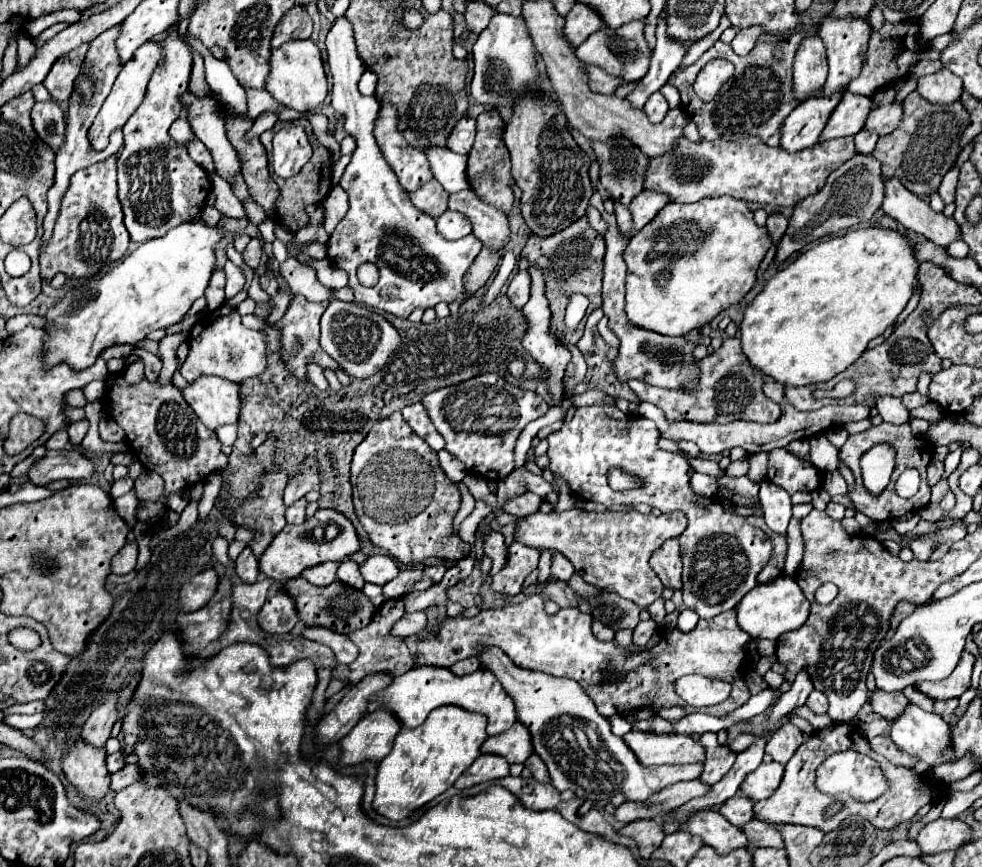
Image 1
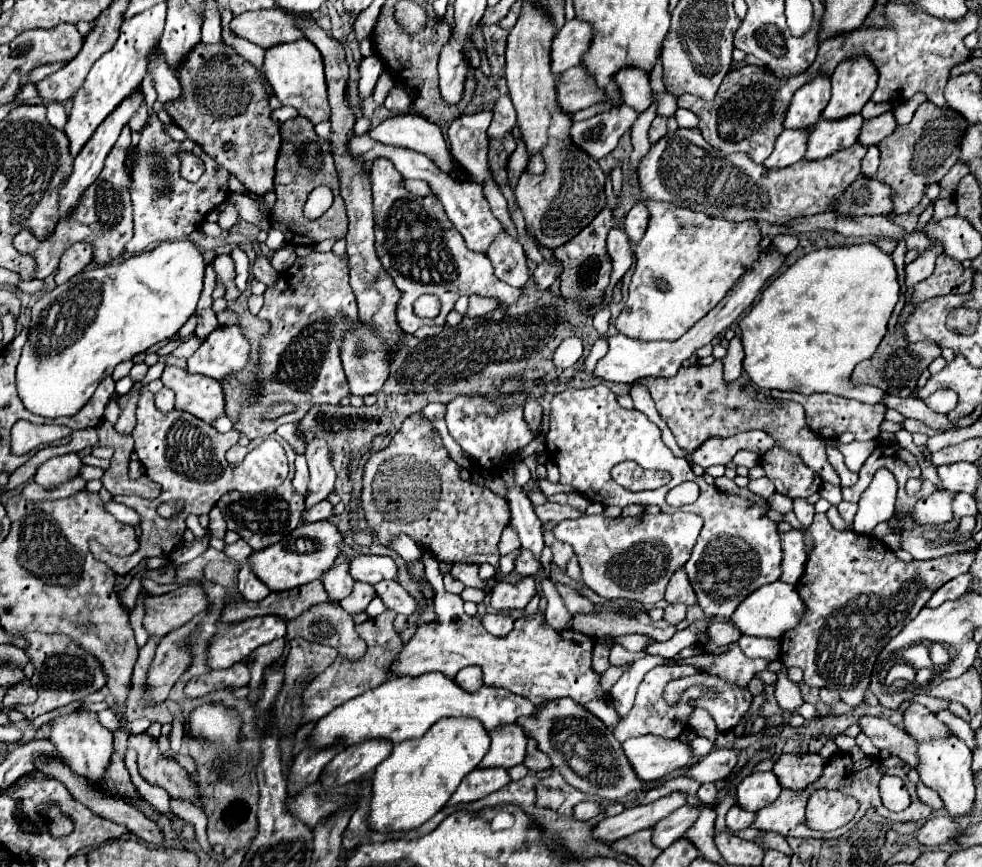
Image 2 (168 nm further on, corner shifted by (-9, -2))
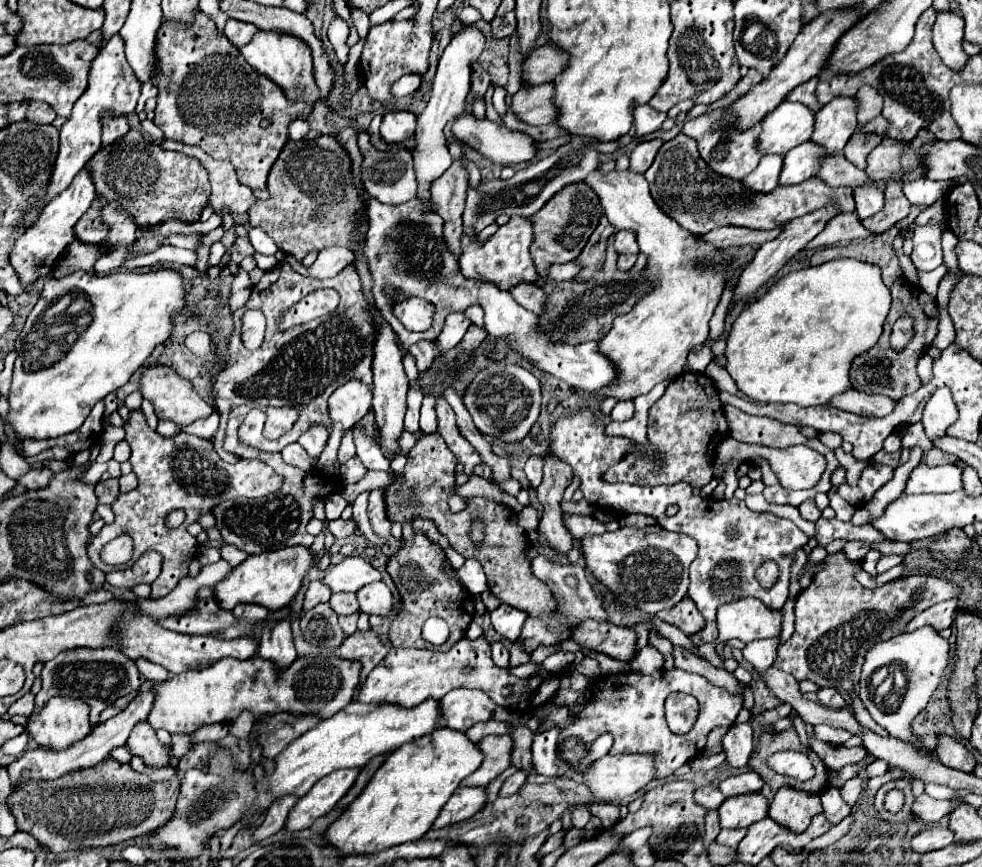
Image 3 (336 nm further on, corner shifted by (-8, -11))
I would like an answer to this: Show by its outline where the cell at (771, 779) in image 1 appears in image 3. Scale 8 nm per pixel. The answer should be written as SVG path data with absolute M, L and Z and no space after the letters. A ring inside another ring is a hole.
M749 793L749 795L735 795L725 799L719 807L721 827L749 827L765 819L769 811L769 801L763 793Z

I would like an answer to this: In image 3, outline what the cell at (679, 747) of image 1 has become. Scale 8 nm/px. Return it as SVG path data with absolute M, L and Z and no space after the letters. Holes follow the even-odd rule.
M623 753L623 755L605 755L597 759L591 769L583 775L583 783L591 789L597 801L621 801L645 789L651 781L657 779L657 765L653 753Z

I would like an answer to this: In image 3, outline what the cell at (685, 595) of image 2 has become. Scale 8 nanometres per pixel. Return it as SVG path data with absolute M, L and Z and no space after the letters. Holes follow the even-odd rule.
M689 597L681 599L673 609L657 613L657 617L679 627L685 635L693 635L705 625L705 619L701 617L701 613L697 613L697 607L693 605L693 601L689 601Z

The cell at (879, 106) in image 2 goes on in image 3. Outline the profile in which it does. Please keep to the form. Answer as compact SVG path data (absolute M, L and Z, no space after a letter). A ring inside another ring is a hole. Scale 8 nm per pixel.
M865 85L857 91L857 99L859 99L859 115L857 115L859 125L867 125L869 121L881 115L883 97L877 93L877 89Z

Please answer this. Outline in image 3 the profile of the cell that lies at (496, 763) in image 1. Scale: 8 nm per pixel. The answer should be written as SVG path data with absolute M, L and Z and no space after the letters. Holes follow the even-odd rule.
M459 787L441 809L439 817L433 823L433 829L465 821L473 817L477 811L481 811L485 803L487 803L487 787Z

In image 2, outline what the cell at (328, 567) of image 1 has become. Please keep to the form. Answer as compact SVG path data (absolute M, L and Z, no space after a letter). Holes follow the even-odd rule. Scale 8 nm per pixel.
M346 562L336 566L336 568L330 568L324 578L322 578L322 584L324 584L324 590L328 592L328 596L336 602L340 602L342 598L346 598L352 588L354 588L354 580L352 576L348 574L348 568L346 568Z

